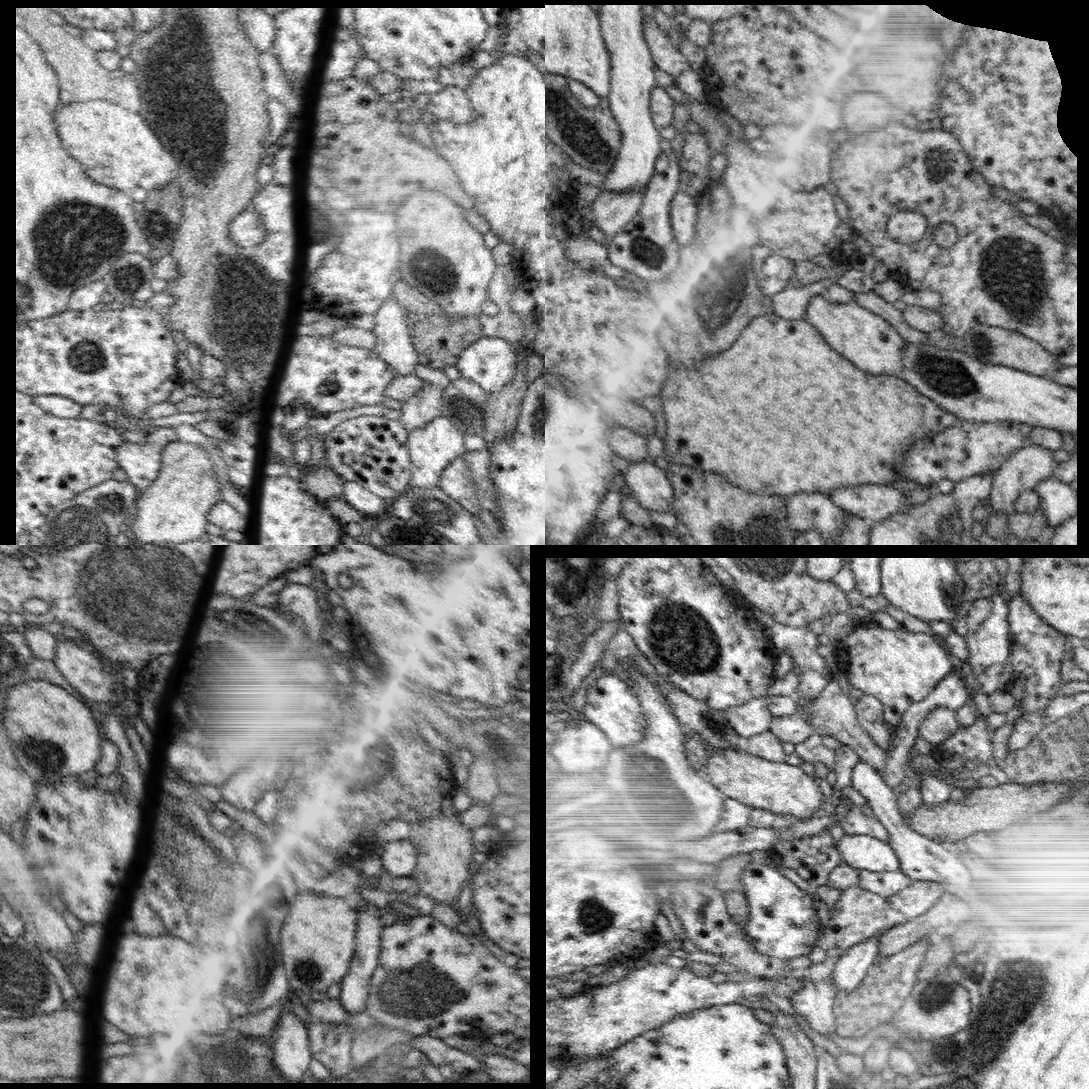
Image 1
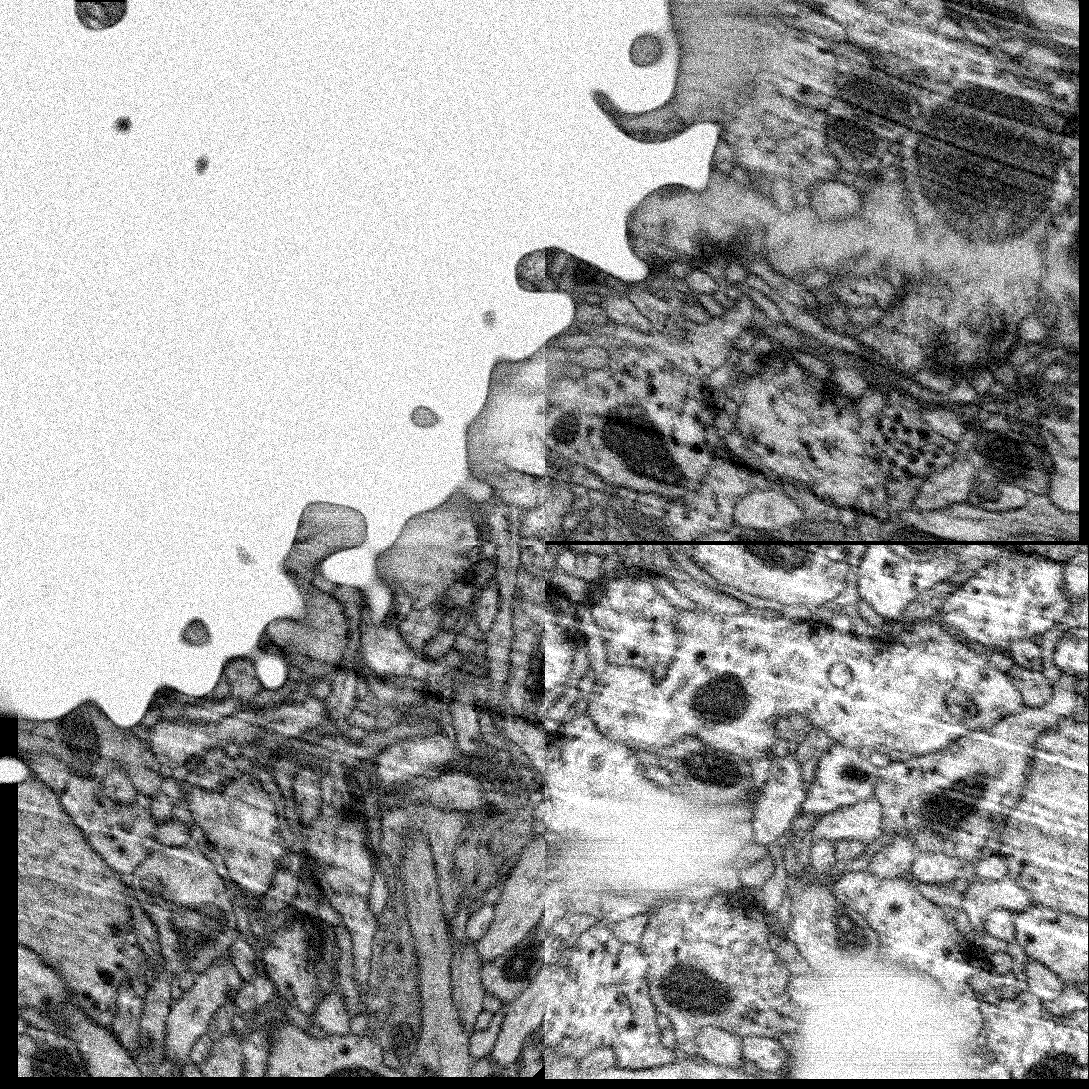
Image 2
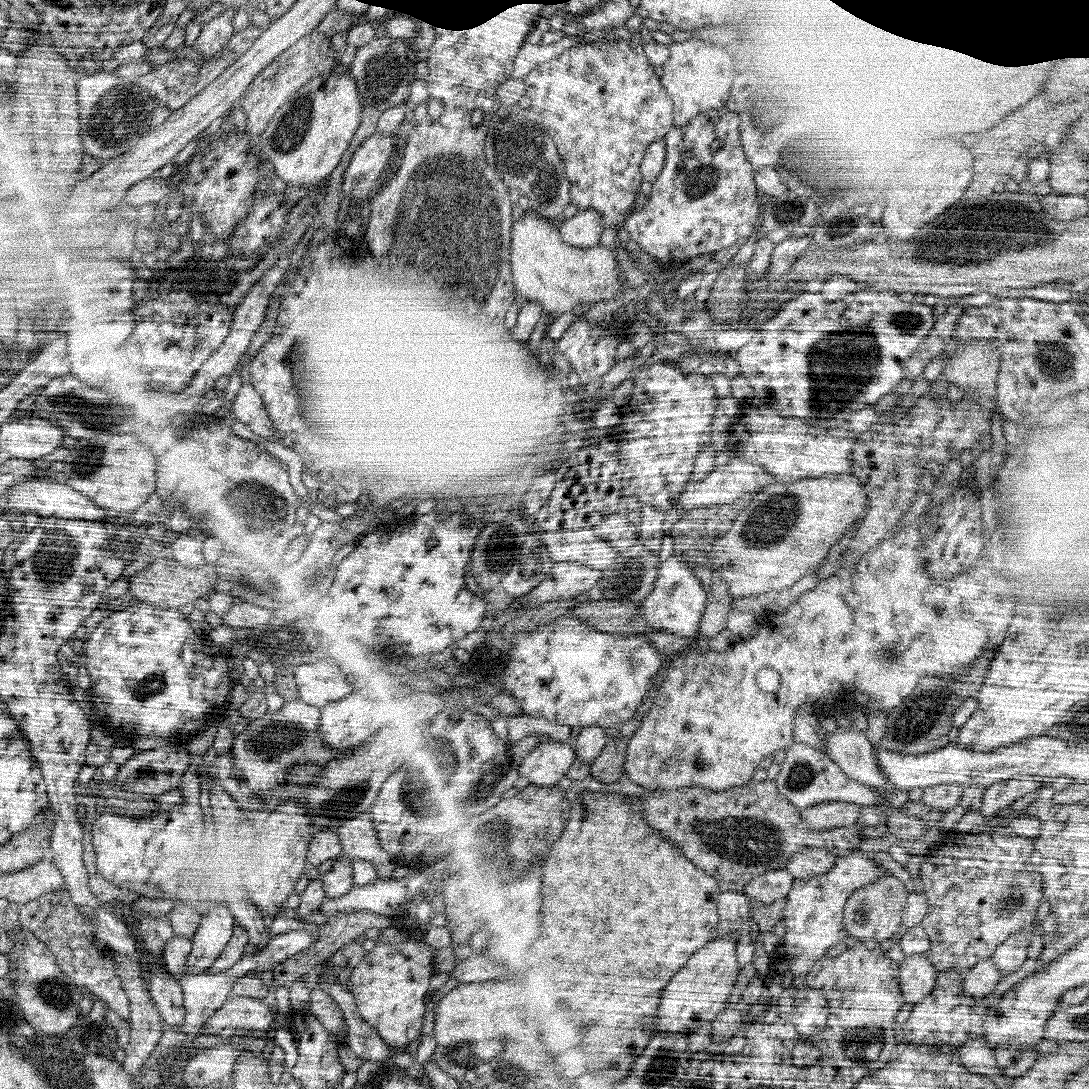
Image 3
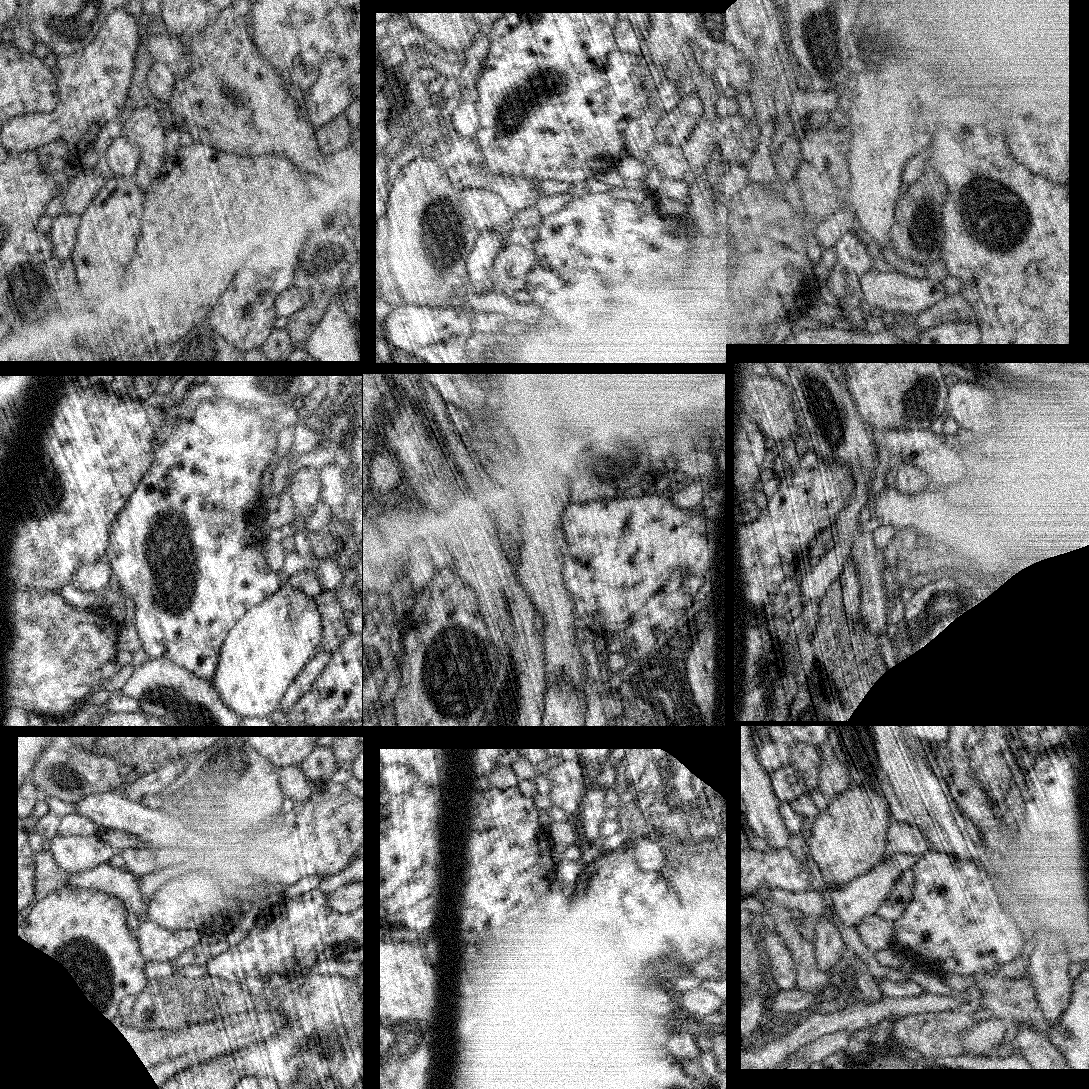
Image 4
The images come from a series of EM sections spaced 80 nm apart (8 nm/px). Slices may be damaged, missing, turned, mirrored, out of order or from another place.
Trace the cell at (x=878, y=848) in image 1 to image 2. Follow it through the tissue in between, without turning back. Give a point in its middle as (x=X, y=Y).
(x=382, y=647)

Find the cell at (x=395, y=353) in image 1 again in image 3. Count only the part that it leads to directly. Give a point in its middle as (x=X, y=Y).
(x=738, y=479)

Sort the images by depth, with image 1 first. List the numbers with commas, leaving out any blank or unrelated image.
1, 3, 2, 4

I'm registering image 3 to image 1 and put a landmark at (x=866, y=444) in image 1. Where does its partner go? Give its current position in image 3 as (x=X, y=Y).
(x=591, y=980)

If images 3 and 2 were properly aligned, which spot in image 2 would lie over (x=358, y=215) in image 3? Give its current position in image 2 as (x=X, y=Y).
(x=1066, y=94)

